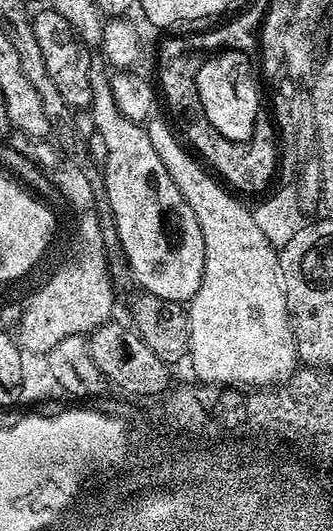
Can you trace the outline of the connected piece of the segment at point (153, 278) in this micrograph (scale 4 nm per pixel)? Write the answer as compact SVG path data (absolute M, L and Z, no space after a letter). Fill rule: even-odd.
M92 57L88 75L92 93L90 107L94 124L92 126L96 132L102 134L108 153L102 164L105 192L131 277L134 280L136 277L136 282L140 285L139 289L145 294L153 294L167 302L187 304L191 302L202 284L204 271L202 228L198 228L198 220L194 217L194 212L190 212L190 204L186 204L182 192L178 192L178 184L170 180L170 172L166 172L166 164L162 164L150 140L148 130L141 123L130 120L118 110L112 91L110 70L103 57Z

